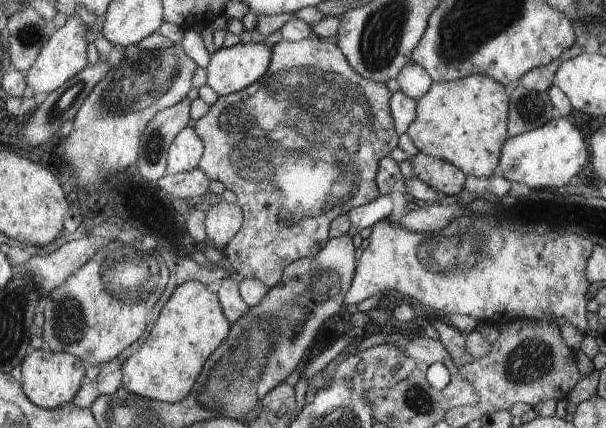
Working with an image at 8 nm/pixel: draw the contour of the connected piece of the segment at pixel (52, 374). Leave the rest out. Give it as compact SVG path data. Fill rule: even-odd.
M45 347L36 350L31 348L19 366L22 374L20 382L30 401L47 410L58 409L62 405L72 403L86 371L81 358L66 352L54 352Z

